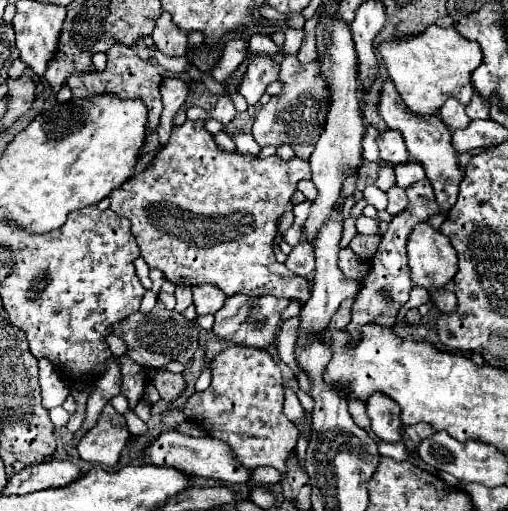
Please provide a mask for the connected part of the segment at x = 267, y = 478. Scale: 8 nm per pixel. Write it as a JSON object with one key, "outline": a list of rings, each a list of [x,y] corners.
{"outline":[[[256,467],[256,469],[252,469],[250,479],[252,479],[252,483],[268,487],[268,485],[276,485],[282,479],[282,475],[272,467]]]}

